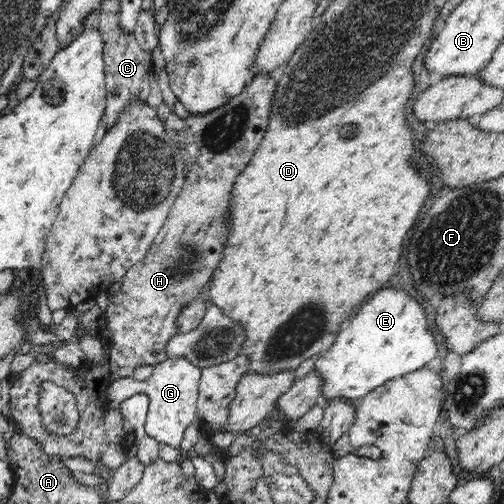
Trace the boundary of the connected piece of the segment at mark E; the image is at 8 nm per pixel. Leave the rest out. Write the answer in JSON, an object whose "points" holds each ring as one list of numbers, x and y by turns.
{"points":[[402,287,378,289,358,308,357,313,340,328,332,347,324,352,322,358,317,362,314,370,321,372,325,378,325,396,321,404,324,406,324,402,338,398,338,396,343,396,348,401,364,397,368,392,372,392,392,379,423,368,439,355,440,340,438,340,438,334,434,332,432,324,428,323,426,307]]}

